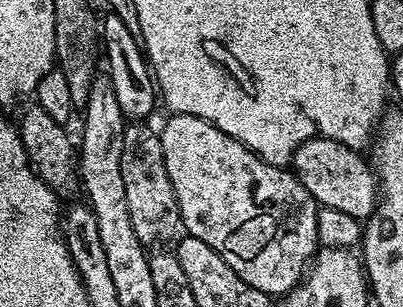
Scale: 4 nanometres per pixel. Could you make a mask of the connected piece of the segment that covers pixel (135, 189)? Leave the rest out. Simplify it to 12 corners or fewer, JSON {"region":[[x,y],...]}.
{"region":[[126,126],[120,168],[147,249],[178,234],[181,211],[160,134]]}

